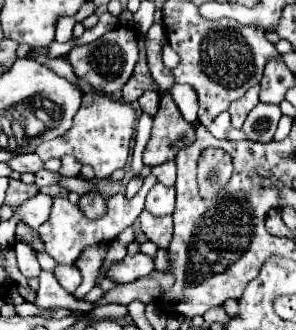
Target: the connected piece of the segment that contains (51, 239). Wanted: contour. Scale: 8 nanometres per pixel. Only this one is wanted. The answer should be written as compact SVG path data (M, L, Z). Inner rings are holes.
M149 173L144 180L142 189L133 199L127 199L127 197L121 195L121 193L119 193L119 195L113 195L113 197L107 201L107 215L101 217L101 219L95 219L95 221L83 217L81 209L77 209L77 205L69 203L67 197L55 197L49 221L39 227L39 237L41 237L43 245L45 245L45 251L47 251L57 263L73 265L73 263L79 259L79 255L83 253L85 247L97 245L97 243L103 241L103 239L113 239L113 237L117 237L123 229L127 229L129 225L133 225L133 223L137 221L139 213L144 209L145 199L149 190L158 183L153 173Z

